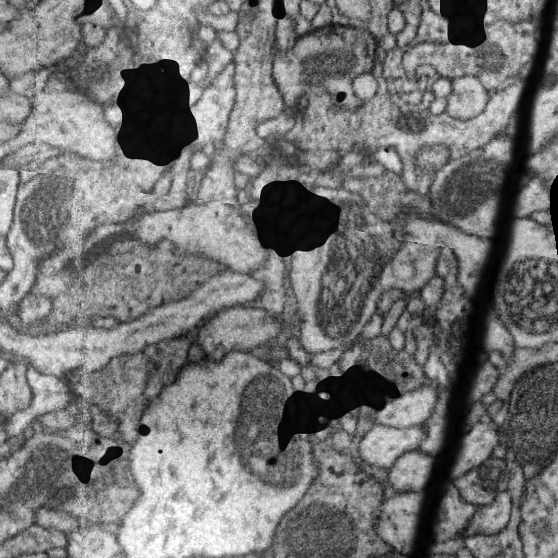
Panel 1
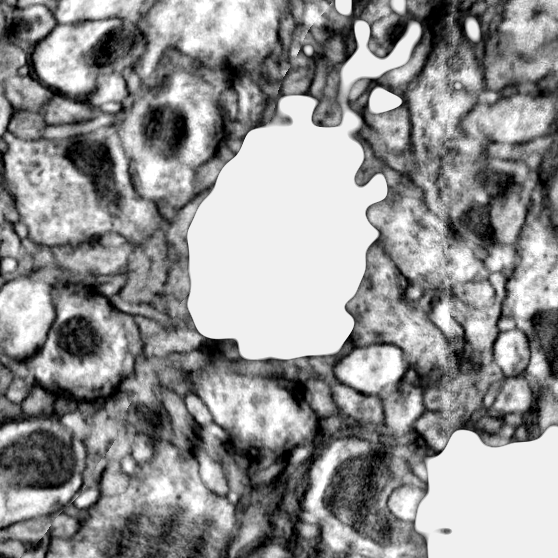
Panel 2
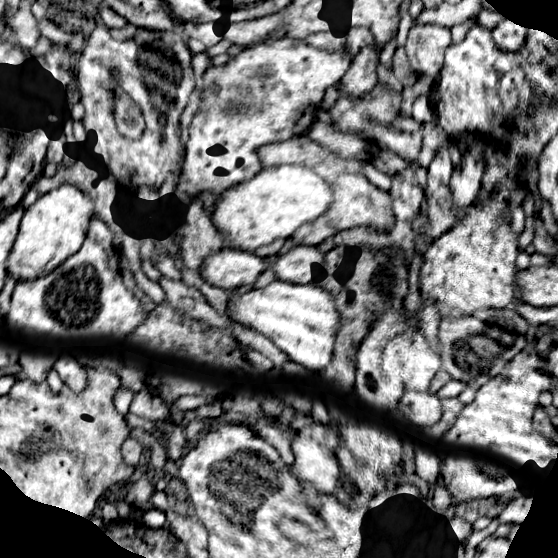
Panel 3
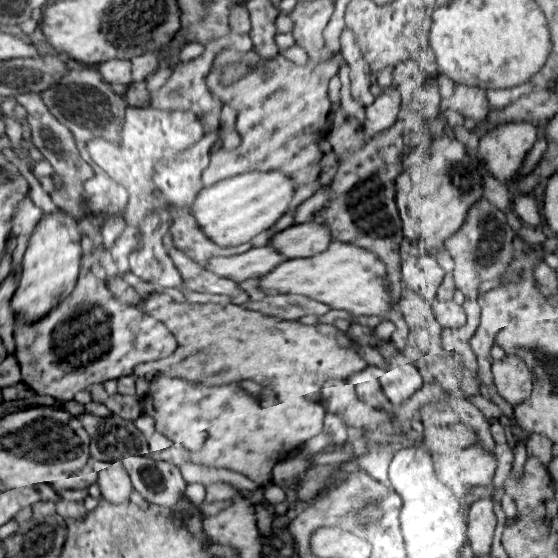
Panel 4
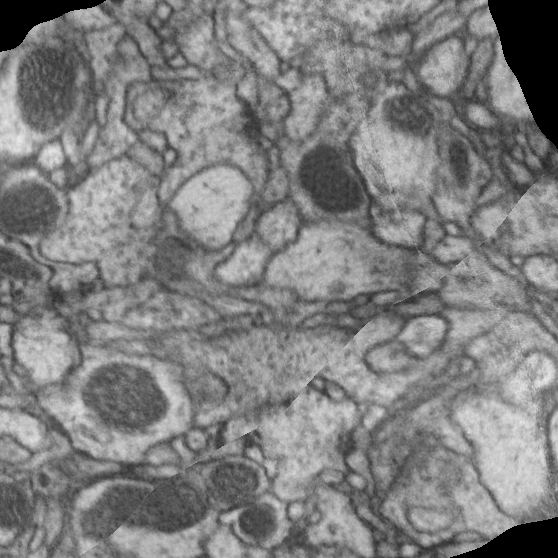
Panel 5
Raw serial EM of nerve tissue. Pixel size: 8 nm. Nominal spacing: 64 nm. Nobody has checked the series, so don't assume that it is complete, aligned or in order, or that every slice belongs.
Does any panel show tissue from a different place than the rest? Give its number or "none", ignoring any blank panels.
1

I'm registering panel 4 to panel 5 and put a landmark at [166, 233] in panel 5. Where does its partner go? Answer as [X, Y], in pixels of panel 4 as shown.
[191, 211]

